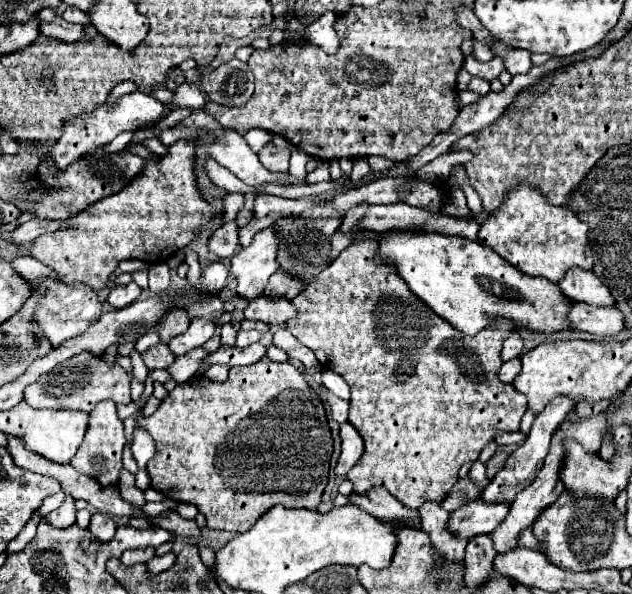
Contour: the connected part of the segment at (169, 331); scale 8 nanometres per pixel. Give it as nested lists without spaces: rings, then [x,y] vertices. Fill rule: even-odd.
[[[175,308],[173,312],[167,312],[161,324],[157,324],[157,332],[161,334],[163,344],[169,344],[169,340],[185,332],[185,328],[189,328],[189,316],[183,308]]]

